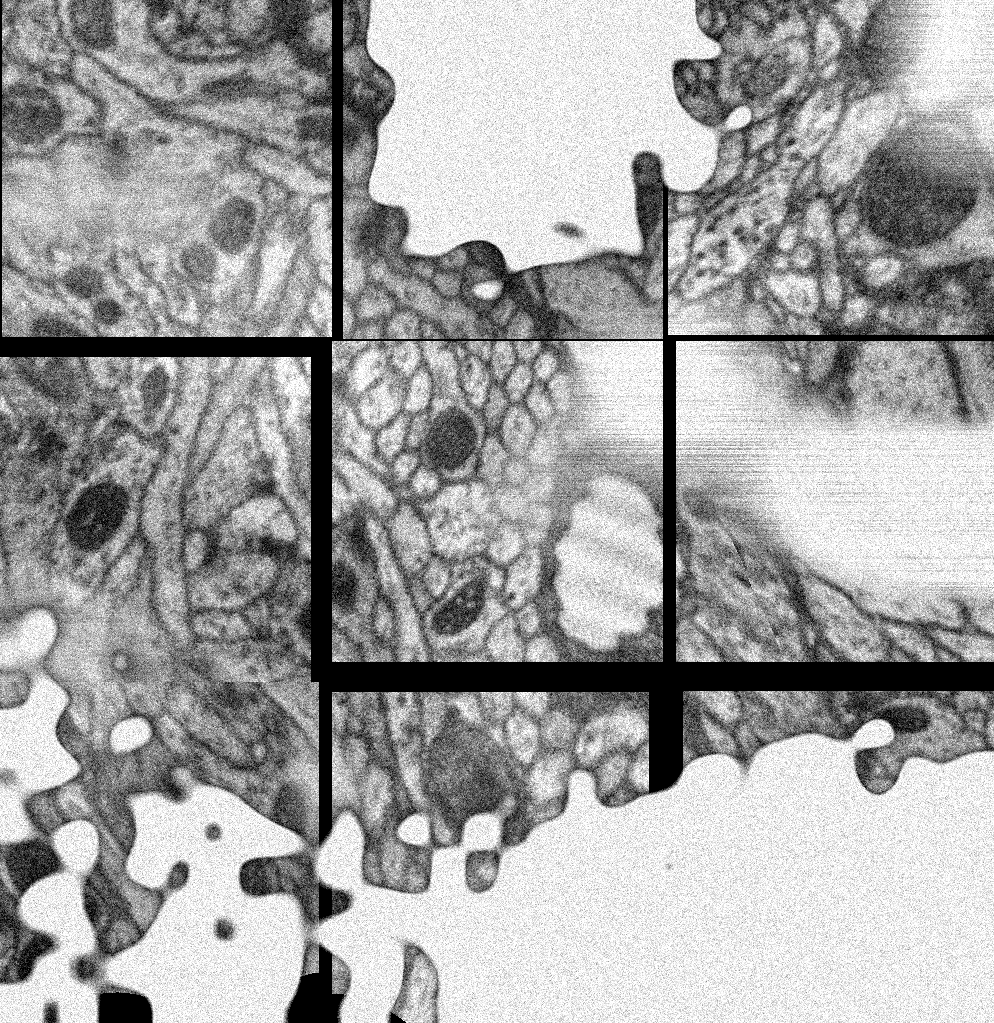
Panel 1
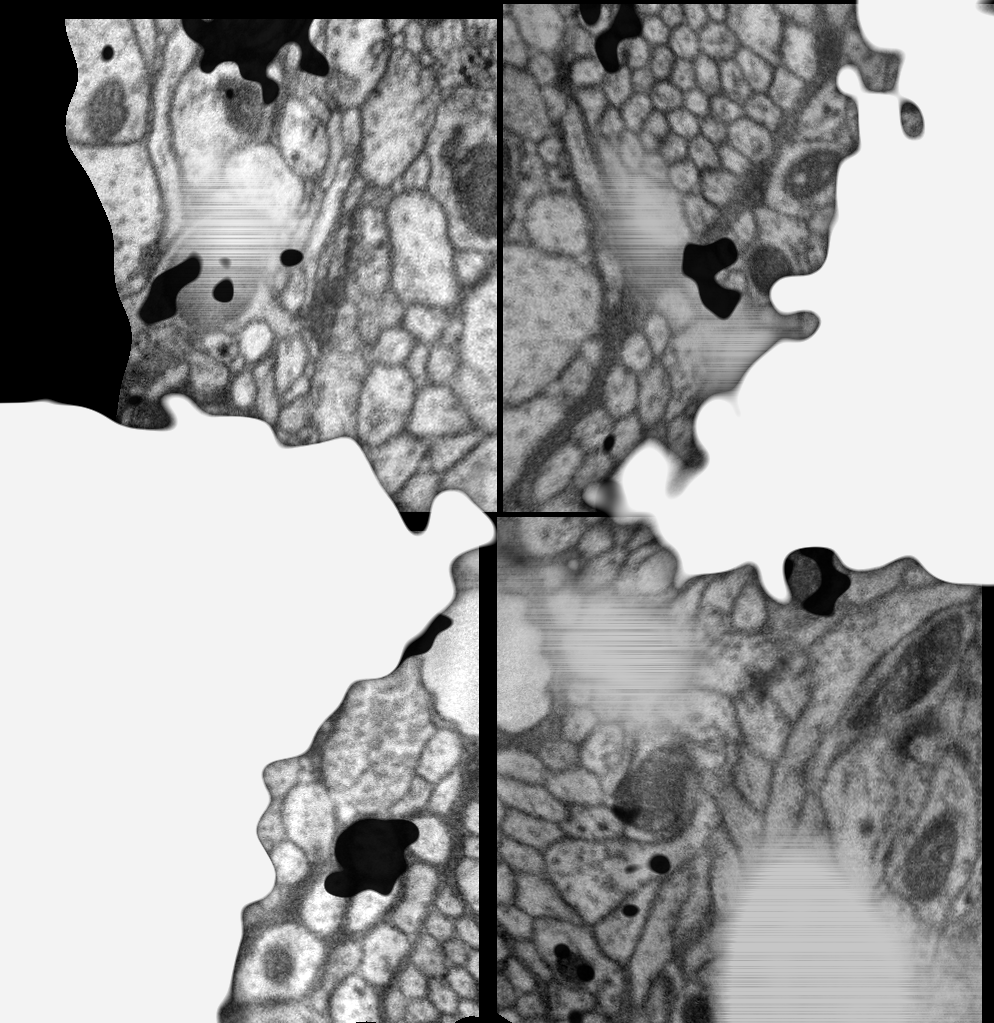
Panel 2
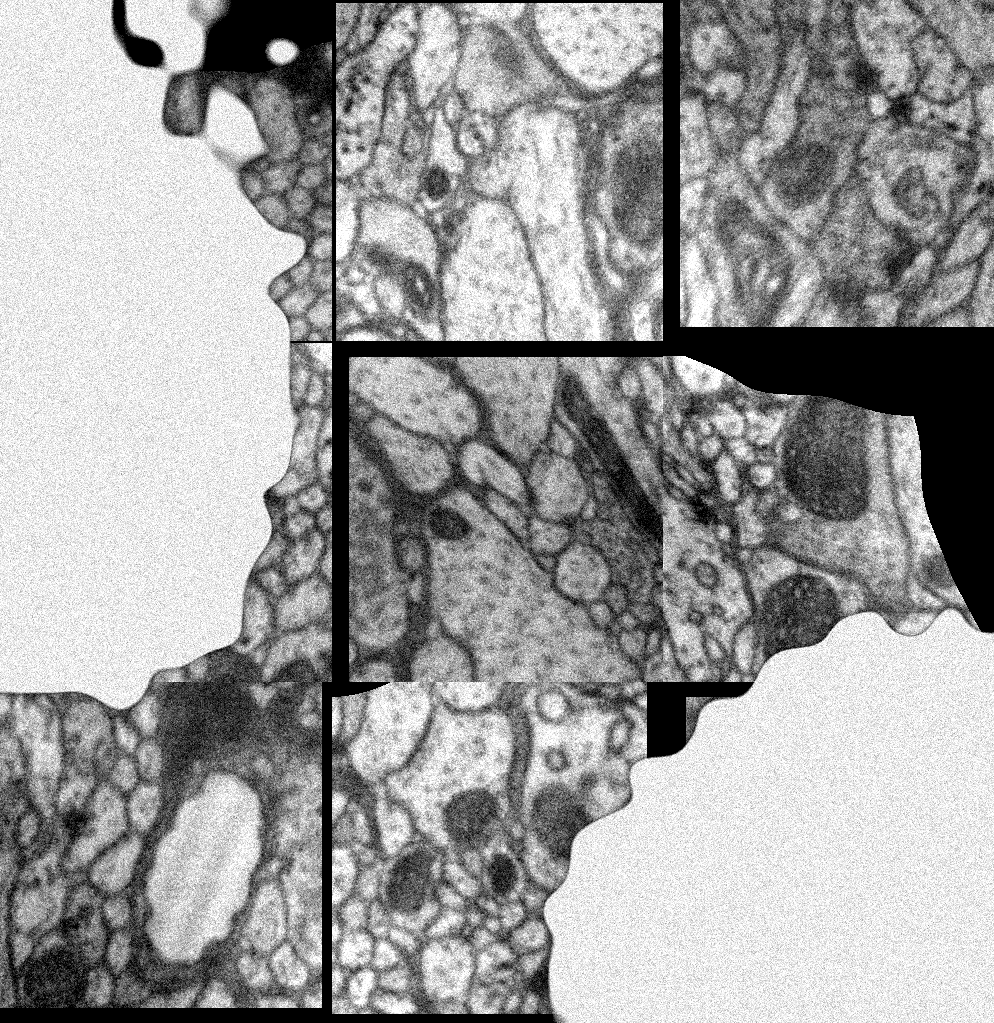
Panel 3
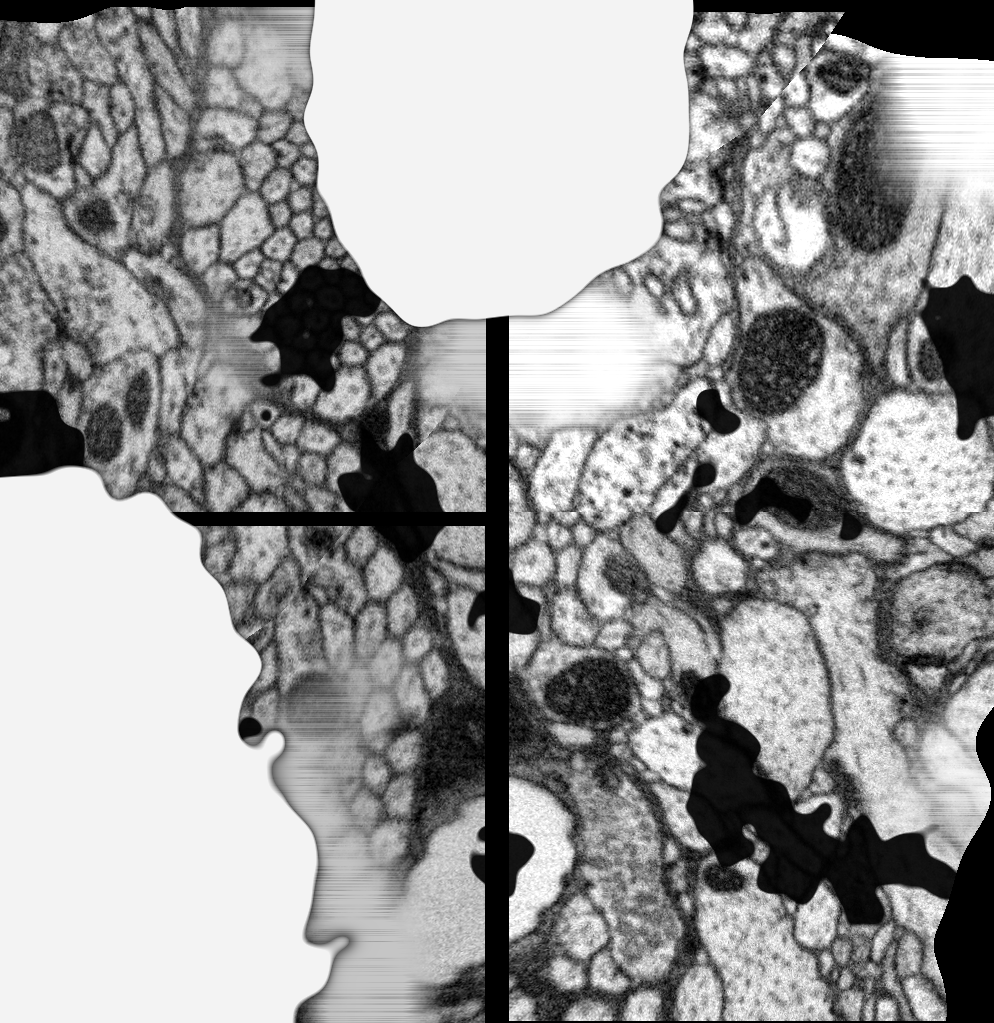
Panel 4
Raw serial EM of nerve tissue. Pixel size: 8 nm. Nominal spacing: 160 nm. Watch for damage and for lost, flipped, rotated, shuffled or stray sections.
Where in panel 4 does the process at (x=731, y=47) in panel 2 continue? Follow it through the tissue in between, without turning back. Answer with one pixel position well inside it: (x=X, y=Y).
(x=278, y=246)

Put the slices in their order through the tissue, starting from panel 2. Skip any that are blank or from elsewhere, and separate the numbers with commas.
2, 1, 4, 3

